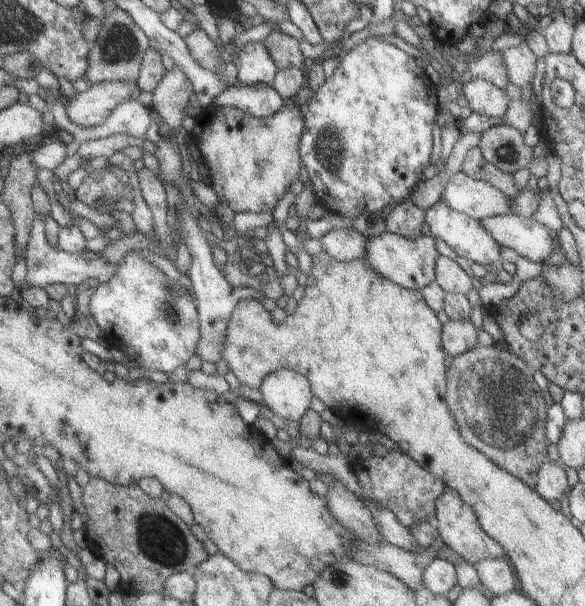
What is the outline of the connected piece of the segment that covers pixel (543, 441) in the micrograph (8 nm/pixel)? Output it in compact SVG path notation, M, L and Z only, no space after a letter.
M478 344L453 357L446 376L444 396L463 440L535 489L535 474L548 461L550 443L544 430L547 411L544 392L535 383L534 371L506 349Z

